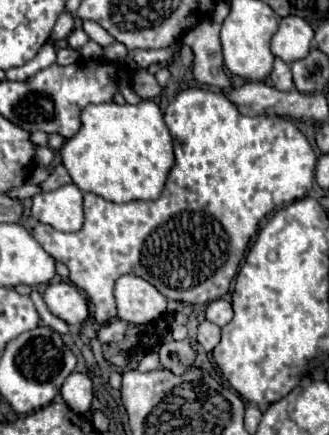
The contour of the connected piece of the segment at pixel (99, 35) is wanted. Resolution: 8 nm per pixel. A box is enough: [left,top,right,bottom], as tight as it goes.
[83,20,115,46]

